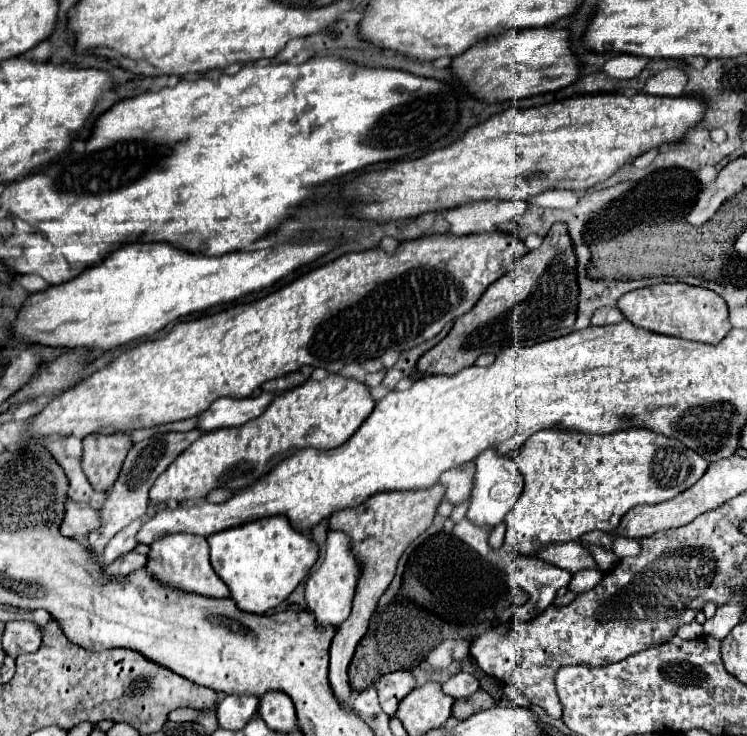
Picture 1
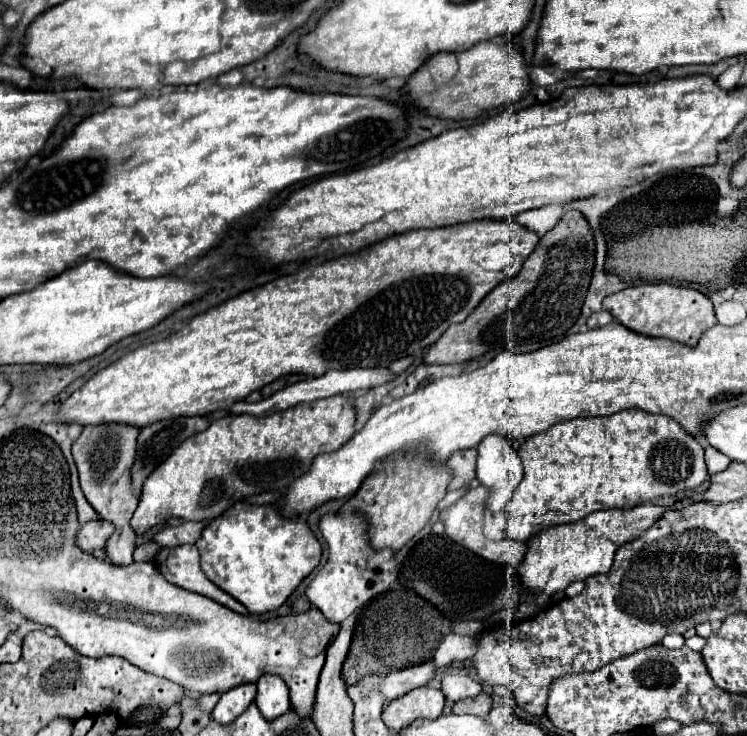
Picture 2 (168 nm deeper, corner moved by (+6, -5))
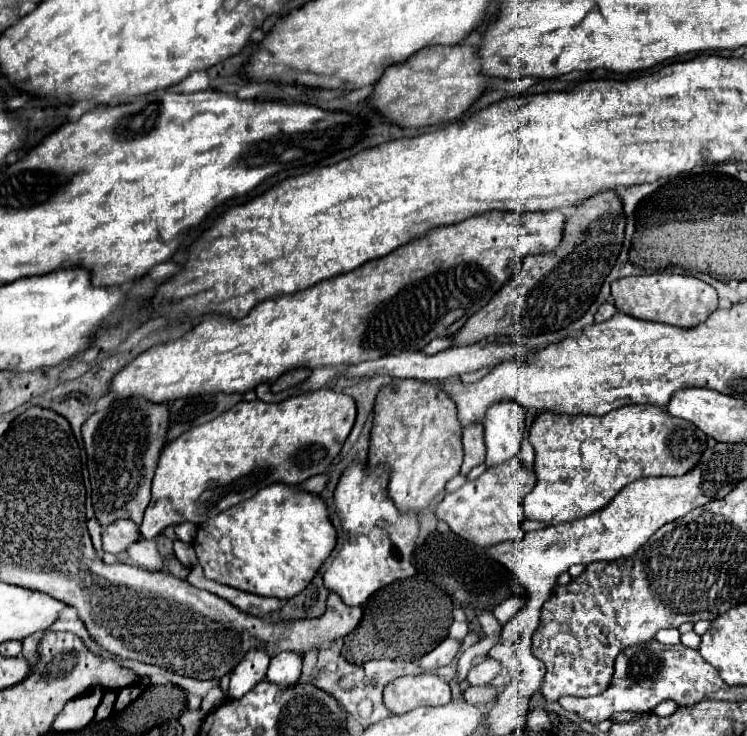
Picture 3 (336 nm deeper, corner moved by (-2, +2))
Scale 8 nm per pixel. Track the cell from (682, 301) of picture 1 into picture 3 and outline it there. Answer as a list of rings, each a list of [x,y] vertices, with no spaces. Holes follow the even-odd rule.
[[[638,275],[624,277],[612,283],[612,299],[618,311],[636,319],[658,321],[676,327],[696,327],[718,309],[718,293],[702,279],[690,275]]]

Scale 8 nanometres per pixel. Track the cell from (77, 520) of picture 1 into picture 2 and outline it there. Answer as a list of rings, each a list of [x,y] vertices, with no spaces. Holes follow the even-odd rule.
[[[94,520],[80,526],[80,532],[76,536],[76,546],[80,546],[86,552],[92,552],[96,548],[104,548],[106,540],[112,536],[114,524],[106,520]]]

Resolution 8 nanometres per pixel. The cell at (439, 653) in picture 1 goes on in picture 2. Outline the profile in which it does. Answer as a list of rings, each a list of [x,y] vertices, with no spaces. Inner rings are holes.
[[[456,633],[446,635],[432,658],[438,668],[445,668],[455,661],[472,658],[474,652],[478,650],[478,640],[480,634],[476,636],[462,636]]]

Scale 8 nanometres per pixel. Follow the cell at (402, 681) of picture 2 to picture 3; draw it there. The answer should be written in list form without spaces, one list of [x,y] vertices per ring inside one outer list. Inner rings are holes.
[[[444,639],[434,651],[426,653],[422,659],[420,659],[420,669],[424,671],[434,671],[438,667],[446,667],[452,663],[452,659],[456,657],[456,651],[460,649],[460,643],[454,641],[454,639]]]

